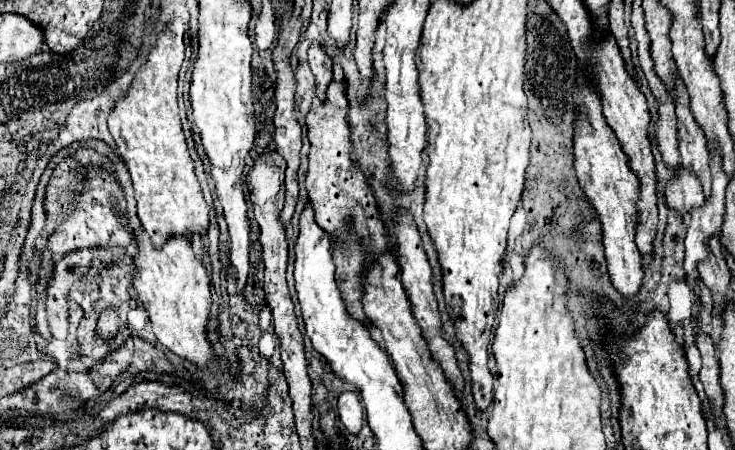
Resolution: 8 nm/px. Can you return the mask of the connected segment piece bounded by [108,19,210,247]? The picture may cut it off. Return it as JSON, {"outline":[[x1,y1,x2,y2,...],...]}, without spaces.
{"outline":[[172,19,164,33,158,35,156,47,150,51,148,63,138,71,130,91,116,103,108,117,110,133,118,153,126,161,138,201,138,217,144,231,156,243,164,245,168,235,206,235,208,211,200,183,194,175,194,163,188,155,180,115,178,115,178,73,184,63,184,25]]}

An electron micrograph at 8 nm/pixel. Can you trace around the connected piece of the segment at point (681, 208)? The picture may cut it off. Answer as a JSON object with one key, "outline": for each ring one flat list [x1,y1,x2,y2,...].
{"outline":[[682,167,682,171,674,173,674,179,666,185,666,203,672,207,680,219,688,219,692,207,700,207,704,203,704,193,698,177]]}

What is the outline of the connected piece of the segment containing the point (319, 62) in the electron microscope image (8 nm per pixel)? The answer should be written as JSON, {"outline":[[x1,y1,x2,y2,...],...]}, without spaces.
{"outline":[[314,43,308,51,308,63,310,63,310,69,314,73,314,79,316,79,316,97,320,101,324,101,324,95,326,95,326,89,332,81,332,61,330,57,324,53,324,49,320,47,320,43]]}

